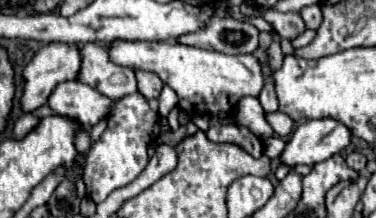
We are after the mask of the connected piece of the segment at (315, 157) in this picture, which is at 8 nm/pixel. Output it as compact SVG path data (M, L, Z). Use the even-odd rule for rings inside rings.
M334 118L306 120L292 132L282 152L282 162L294 168L296 164L312 166L328 160L350 144L350 136L352 132Z

